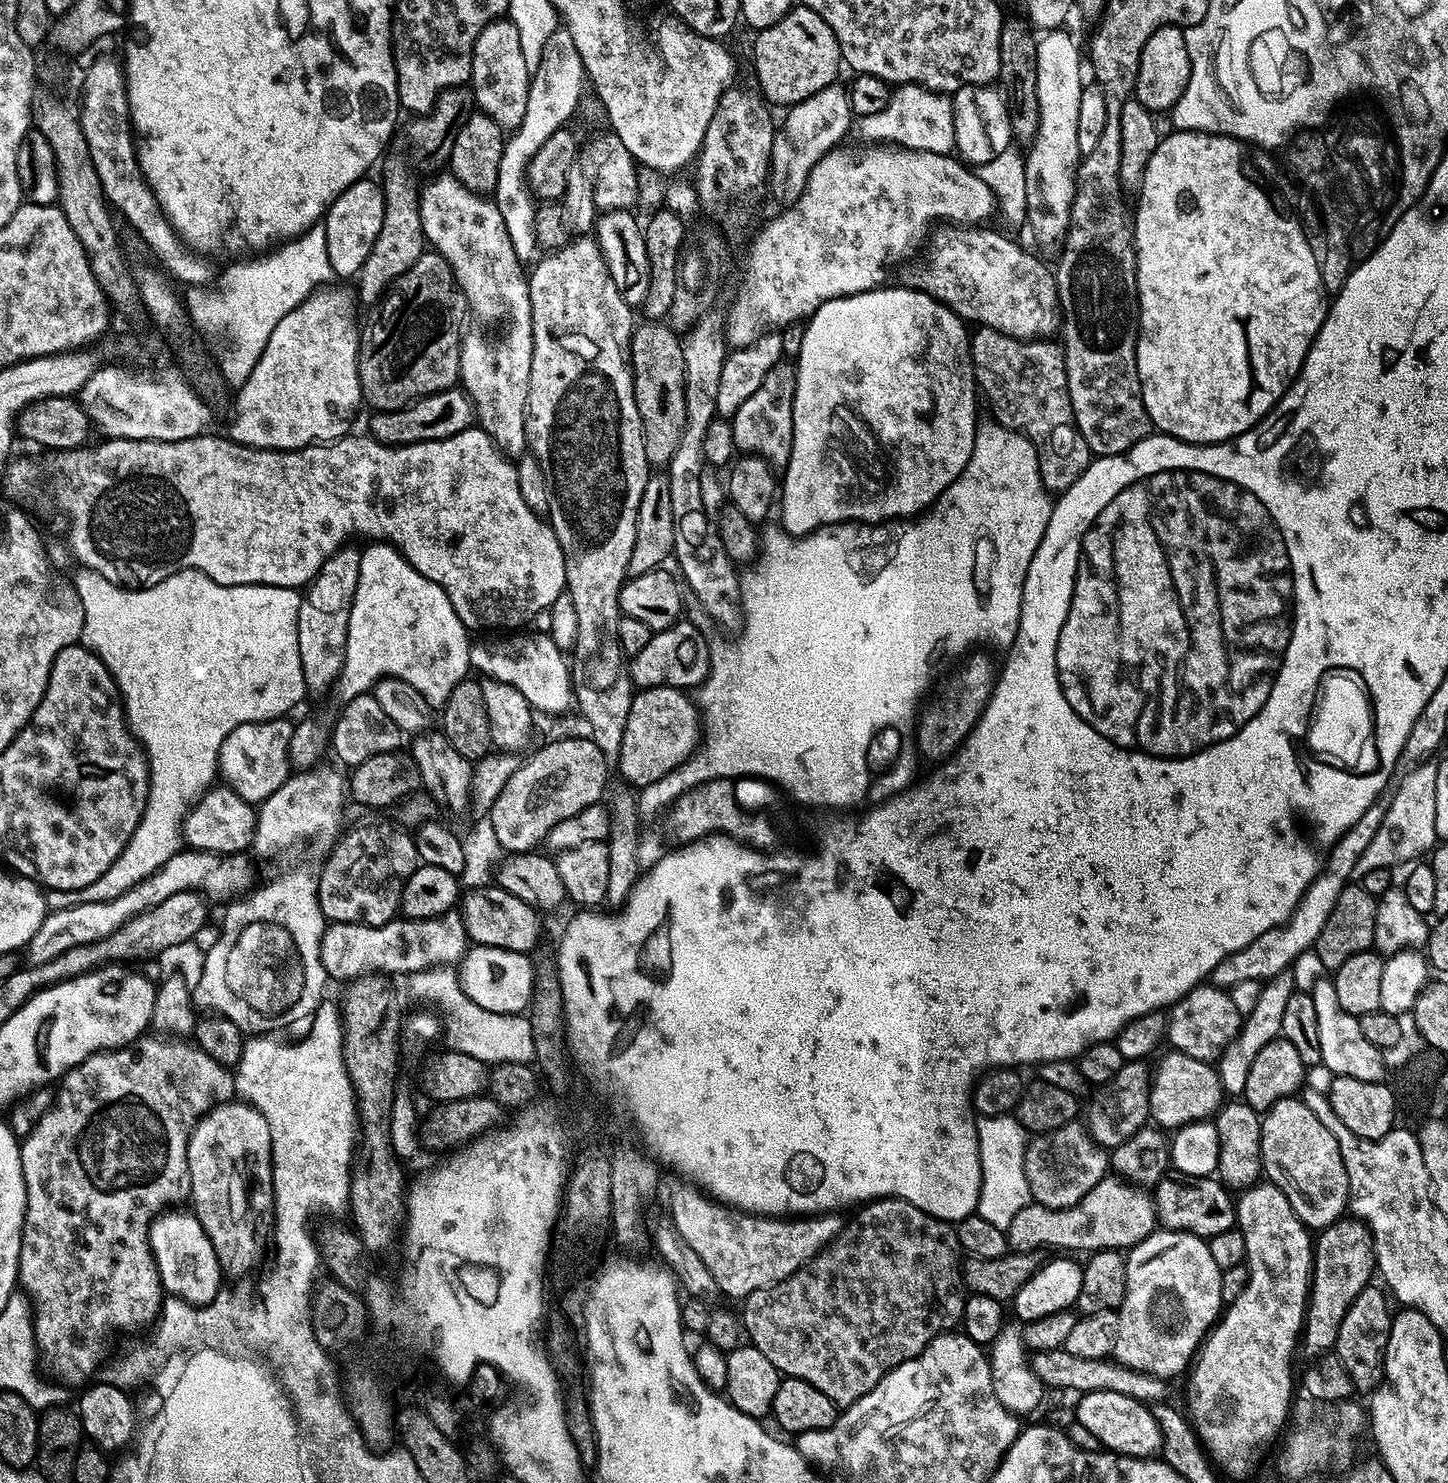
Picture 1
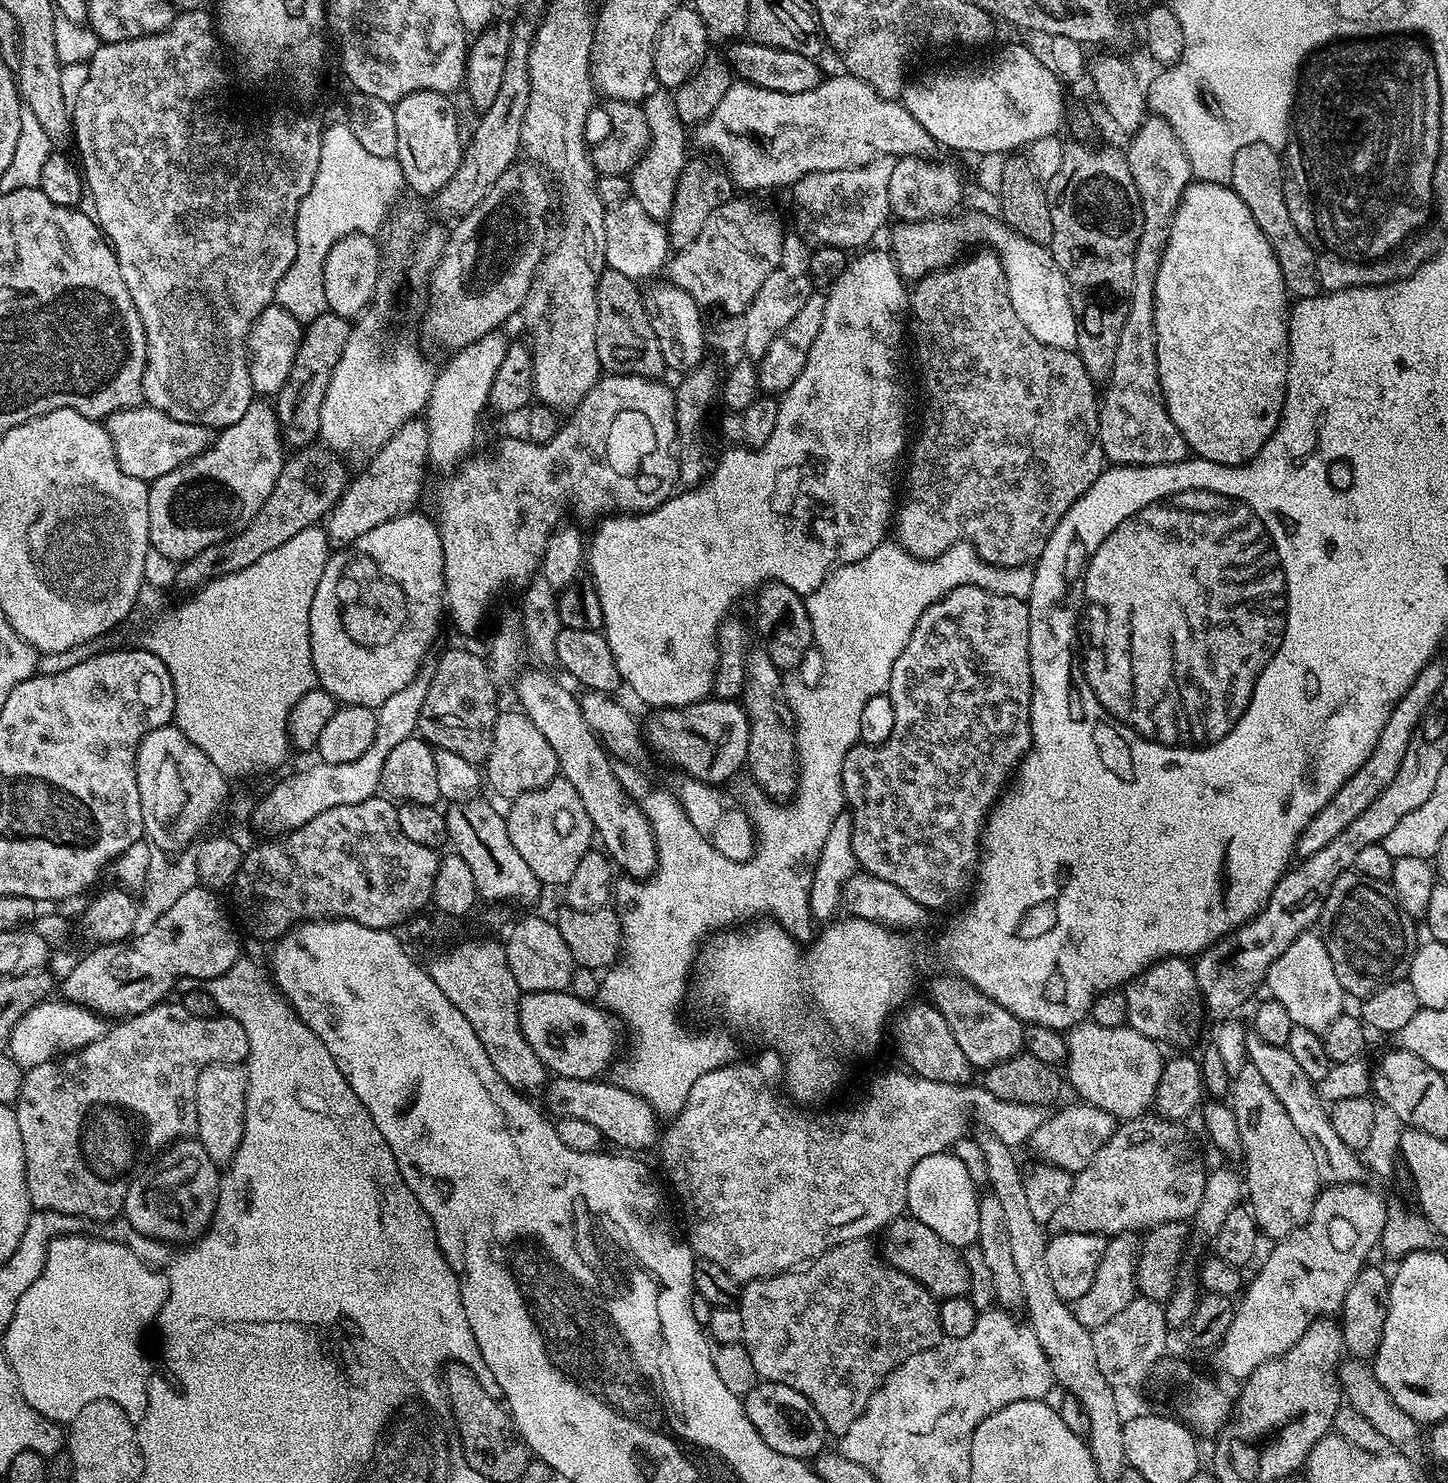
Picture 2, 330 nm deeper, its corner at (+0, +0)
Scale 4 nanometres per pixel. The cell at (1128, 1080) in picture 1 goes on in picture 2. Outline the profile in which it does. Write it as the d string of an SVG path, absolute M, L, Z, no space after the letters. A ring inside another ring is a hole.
M1075 1102L1065 1108L1057 1107L1056 1113L1045 1115L1038 1130L1032 1132L1030 1148L1040 1155L1045 1164L1053 1164L1055 1168L1073 1174L1081 1172L1088 1165L1088 1159L1112 1137L1118 1127L1116 1117L1110 1115L1093 1104Z

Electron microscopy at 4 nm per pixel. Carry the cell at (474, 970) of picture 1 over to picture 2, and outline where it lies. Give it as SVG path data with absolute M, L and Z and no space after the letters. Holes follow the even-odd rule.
M525 992L520 997L520 1025L526 1042L549 1073L594 1080L605 1075L616 1052L613 1017L595 1003L567 992Z

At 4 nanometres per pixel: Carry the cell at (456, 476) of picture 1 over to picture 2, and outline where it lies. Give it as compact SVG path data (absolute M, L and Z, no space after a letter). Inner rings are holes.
M561 423L556 431L556 437L554 439L554 447L556 446L556 460L547 460L544 455L547 454L549 445L535 444L527 438L521 438L521 440L504 440L497 446L496 452L492 452L489 456L476 456L472 454L467 457L451 473L452 476L448 480L448 485L444 488L444 493L440 496L440 518L438 516L438 527L440 530L440 541L442 542L442 554L444 555L444 591L446 593L446 608L450 613L452 612L452 620L456 623L456 628L460 632L476 632L480 628L480 623L484 620L484 615L488 612L488 607L492 604L492 599L503 590L507 584L521 584L521 586L527 585L529 580L537 575L538 569L541 567L541 560L544 556L544 551L547 548L548 539L558 525L565 519L564 516L564 492L572 491L576 496L592 496L592 504L588 504L584 508L584 512L588 516L592 516L595 512L607 513L609 510L614 510L620 507L624 510L647 510L650 508L657 508L660 504L664 503L665 499L673 495L674 489L677 487L677 478L665 478L661 479L658 476L651 478L650 483L645 489L637 488L635 482L631 480L623 480L623 477L617 477L614 474L608 474L607 472L597 472L595 470L586 470L585 465L582 465L576 461L572 452L572 428L566 423ZM673 487L673 488L672 488ZM616 495L619 495L621 499L618 501ZM607 508L612 508L608 509Z

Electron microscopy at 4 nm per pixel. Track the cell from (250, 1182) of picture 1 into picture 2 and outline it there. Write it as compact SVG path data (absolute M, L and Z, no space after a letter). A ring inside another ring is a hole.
M211 1064L206 1066L206 1070L202 1070L202 1074L198 1074L198 1122L195 1135L213 1164L217 1166L227 1165L238 1150L244 1129L247 1097L248 1069L244 1064Z

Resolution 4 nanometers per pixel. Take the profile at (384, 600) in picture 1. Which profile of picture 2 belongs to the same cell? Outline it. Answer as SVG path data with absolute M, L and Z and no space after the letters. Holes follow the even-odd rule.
M412 510L407 515L393 517L382 522L356 541L349 544L346 551L336 550L328 557L322 578L318 582L318 590L314 590L314 602L310 602L310 650L316 678L321 689L329 692L341 705L357 704L373 710L379 708L390 694L398 694L425 667L424 659L440 632L440 615L446 612L446 593L444 591L444 555L437 523L428 516L419 516L418 511Z

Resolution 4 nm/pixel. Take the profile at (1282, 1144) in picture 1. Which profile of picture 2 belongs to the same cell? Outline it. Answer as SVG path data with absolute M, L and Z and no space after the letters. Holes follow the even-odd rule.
M1245 1062L1234 1074L1230 1084L1230 1103L1234 1110L1234 1118L1238 1122L1239 1151L1244 1152L1244 1168L1248 1171L1246 1200L1248 1198L1249 1202L1247 1203L1250 1205L1252 1217L1256 1219L1257 1229L1263 1235L1265 1232L1266 1235L1273 1236L1273 1241L1279 1242L1294 1229L1302 1227L1310 1218L1312 1207L1322 1188L1322 1183L1320 1184L1322 1168L1318 1163L1317 1149L1310 1143L1309 1137L1300 1132L1298 1126L1294 1126L1282 1102L1274 1098L1274 1090L1266 1086L1262 1074L1258 1074L1258 1070L1254 1070L1252 1064Z

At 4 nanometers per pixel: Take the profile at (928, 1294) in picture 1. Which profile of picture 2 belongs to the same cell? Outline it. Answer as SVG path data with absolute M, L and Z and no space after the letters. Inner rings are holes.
M868 1238L848 1240L822 1253L824 1260L818 1256L799 1270L747 1281L738 1296L744 1331L742 1343L754 1362L757 1377L798 1390L822 1414L822 1422L836 1438L854 1426L872 1393L903 1360L933 1348L942 1340L936 1297L905 1272L888 1267L878 1258L877 1249L872 1249L872 1242Z

